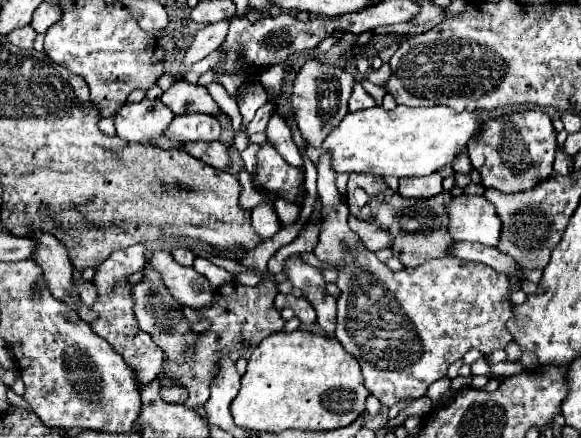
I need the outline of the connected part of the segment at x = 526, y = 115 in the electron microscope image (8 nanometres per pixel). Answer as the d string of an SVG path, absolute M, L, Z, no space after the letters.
M532 108L484 122L484 128L480 128L480 136L476 136L472 144L468 144L466 154L472 168L480 172L482 184L486 188L496 188L510 194L530 190L538 182L548 178L552 174L556 148L556 130L550 116L542 108Z

